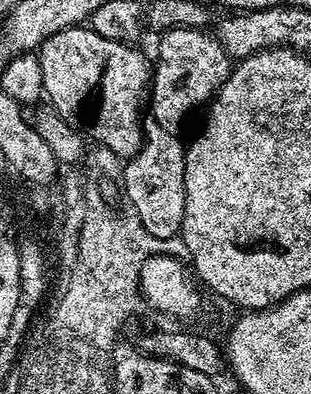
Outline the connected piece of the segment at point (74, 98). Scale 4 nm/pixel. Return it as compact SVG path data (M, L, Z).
M81 25L56 32L56 36L42 43L36 54L39 66L37 69L42 76L42 89L45 97L50 97L49 105L74 130L84 131L91 143L94 141L99 147L111 149L121 160L129 160L142 147L142 110L144 114L152 87L151 59L146 59L136 49L138 48L135 45L108 40Z

